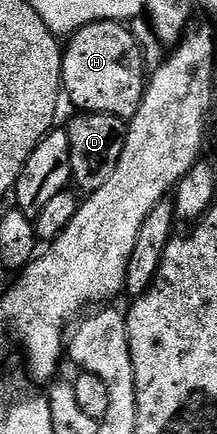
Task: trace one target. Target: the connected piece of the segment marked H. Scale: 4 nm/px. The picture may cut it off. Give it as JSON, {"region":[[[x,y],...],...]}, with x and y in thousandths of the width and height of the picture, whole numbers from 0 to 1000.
{"region":[[[456,41],[415,55],[378,55],[359,74],[313,85],[281,122],[281,200],[309,230],[355,247],[359,260],[512,263],[590,281],[641,253],[650,228],[668,224],[673,191],[668,122],[631,104],[631,92],[581,58],[571,65],[539,46]]]}

